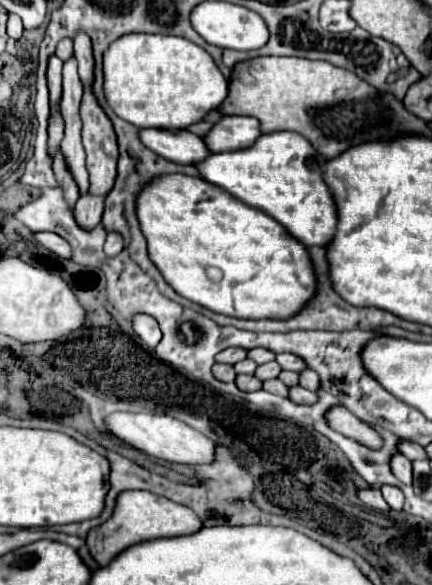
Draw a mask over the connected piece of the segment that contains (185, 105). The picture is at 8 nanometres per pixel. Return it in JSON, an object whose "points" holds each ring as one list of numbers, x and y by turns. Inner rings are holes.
{"points":[[126,34,104,52,104,96,110,108,138,128,182,130,200,122,228,94,228,80,206,50,194,42,164,34]]}

